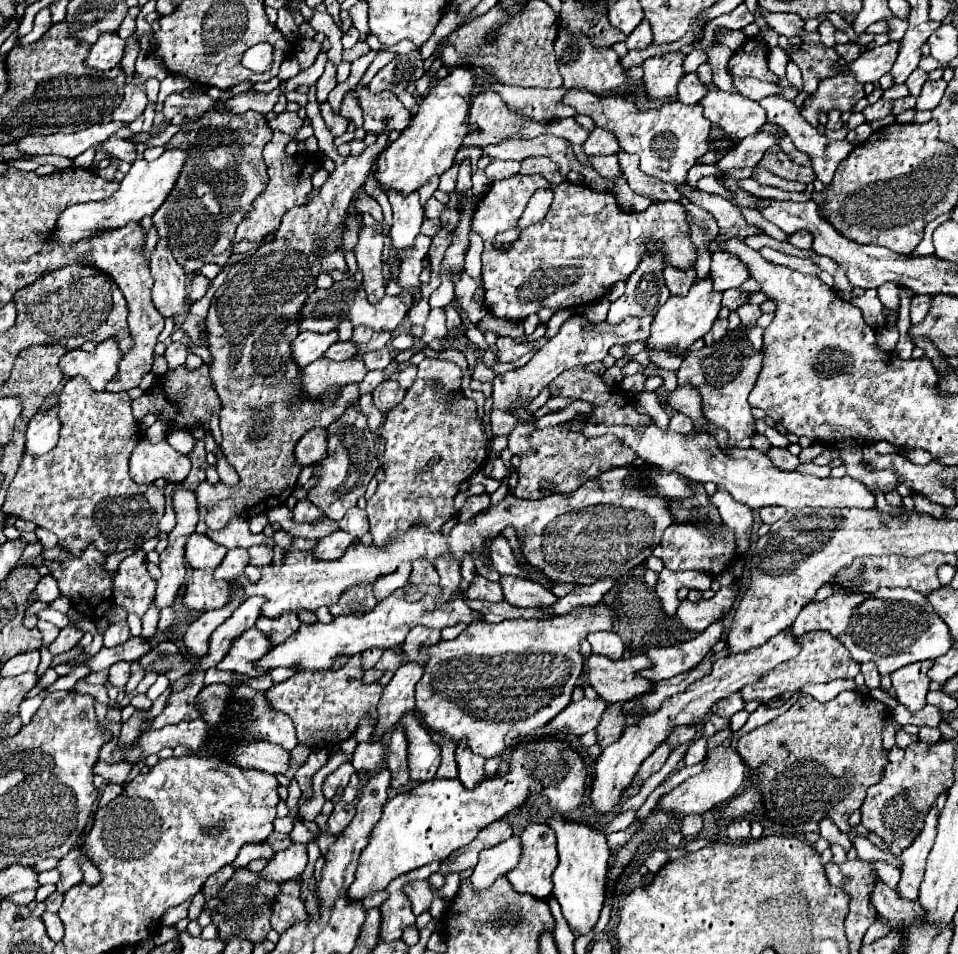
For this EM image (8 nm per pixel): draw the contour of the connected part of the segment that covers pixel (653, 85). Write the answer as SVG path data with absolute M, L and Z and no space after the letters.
M665 53L665 57L651 57L643 63L643 87L647 99L677 97L677 83L683 77L683 53Z

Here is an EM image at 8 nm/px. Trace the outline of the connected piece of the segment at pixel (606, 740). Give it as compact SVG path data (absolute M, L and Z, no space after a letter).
M611 703L603 717L601 717L601 723L597 725L595 733L597 733L597 743L601 745L601 749L605 745L611 745L613 741L617 741L621 737L625 729L625 721L623 721L623 711L621 711L621 705L619 703Z

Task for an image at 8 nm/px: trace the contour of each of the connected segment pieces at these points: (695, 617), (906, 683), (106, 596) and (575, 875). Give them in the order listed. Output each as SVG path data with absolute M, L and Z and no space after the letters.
M737 583L729 585L729 587L721 587L721 591L711 601L699 599L693 603L689 599L683 599L677 607L675 617L683 629L701 633L733 607L735 595L737 595Z
M919 661L901 667L891 673L893 689L897 691L897 701L905 705L909 711L919 711L925 707L925 695L929 691L929 675L927 671L933 667L933 661Z
M89 543L79 557L71 557L67 551L61 549L61 545L55 545L51 549L43 549L41 555L45 559L49 573L57 579L61 595L71 599L71 605L75 611L89 615L89 619L95 623L107 617L109 609L113 607L113 579L117 571L105 571L103 565L107 561L107 555L103 551L97 551L97 547Z
M549 819L549 827L553 827L557 835L557 851L559 851L559 865L553 873L553 895L559 901L563 915L573 931L575 937L589 935L599 919L599 913L603 909L603 901L607 897L607 857L609 847L607 839L601 831L595 831L583 823L563 821L563 819Z

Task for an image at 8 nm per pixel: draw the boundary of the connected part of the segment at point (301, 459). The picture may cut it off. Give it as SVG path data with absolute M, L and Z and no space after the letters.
M315 427L313 431L307 431L299 441L297 447L293 449L293 455L297 463L301 465L311 465L317 459L323 459L327 455L327 437L325 429Z

